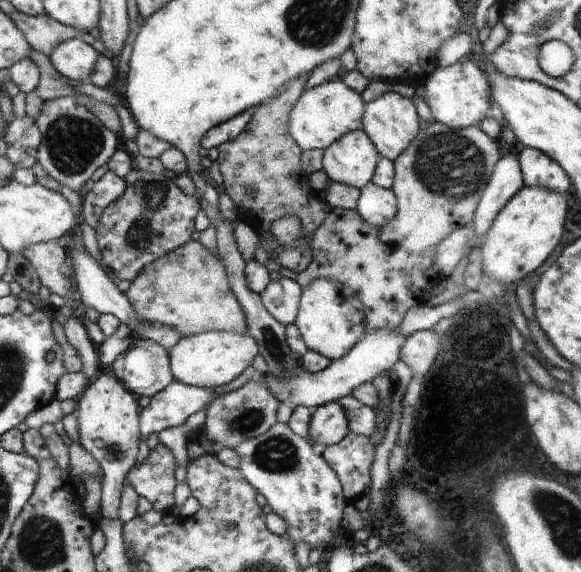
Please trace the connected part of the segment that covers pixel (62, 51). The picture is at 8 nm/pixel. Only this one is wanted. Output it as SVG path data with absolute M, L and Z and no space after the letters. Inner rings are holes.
M81 37L61 42L49 56L56 70L67 79L89 82L101 54Z

